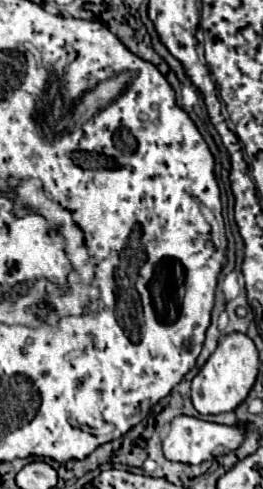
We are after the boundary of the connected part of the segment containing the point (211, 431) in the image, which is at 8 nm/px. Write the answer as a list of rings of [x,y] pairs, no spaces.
[[[179,415],[171,421],[169,435],[163,439],[163,455],[169,461],[199,465],[203,461],[215,459],[217,455],[231,453],[239,445],[241,445],[241,431],[237,431],[237,427],[225,427],[225,425],[219,425],[219,423],[209,423],[209,421],[201,421],[201,419],[195,419],[195,417]]]

